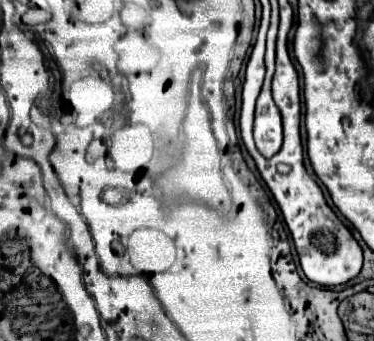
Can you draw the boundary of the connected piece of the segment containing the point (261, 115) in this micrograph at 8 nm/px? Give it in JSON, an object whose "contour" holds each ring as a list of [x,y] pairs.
{"contour":[[[273,65],[267,67],[267,77],[257,99],[255,109],[255,143],[263,157],[273,157],[283,143],[283,127],[281,127],[281,113],[271,97],[271,81],[273,81]]]}

